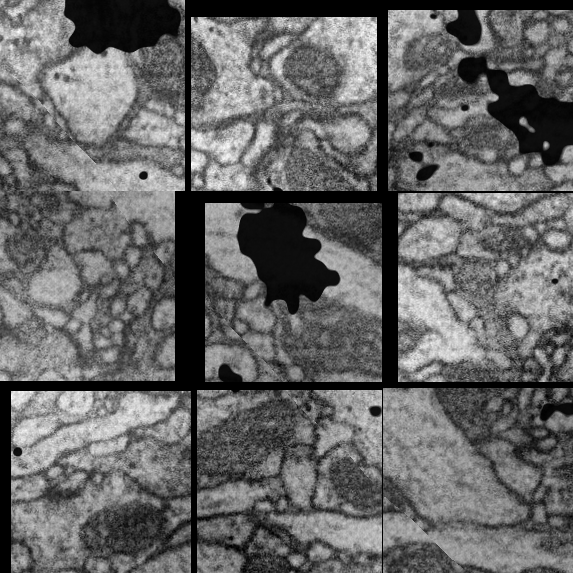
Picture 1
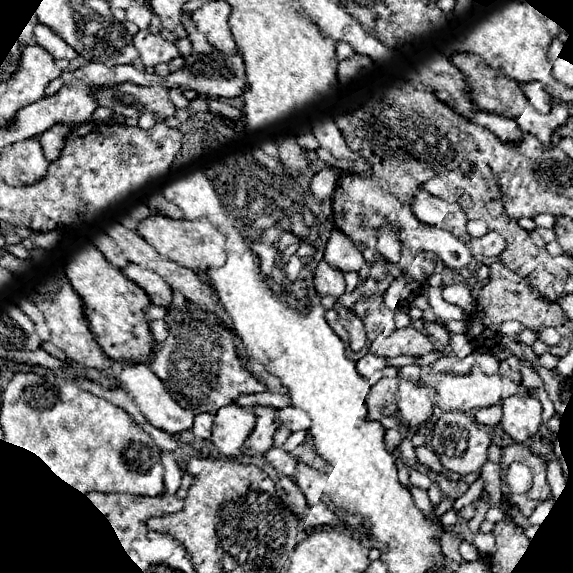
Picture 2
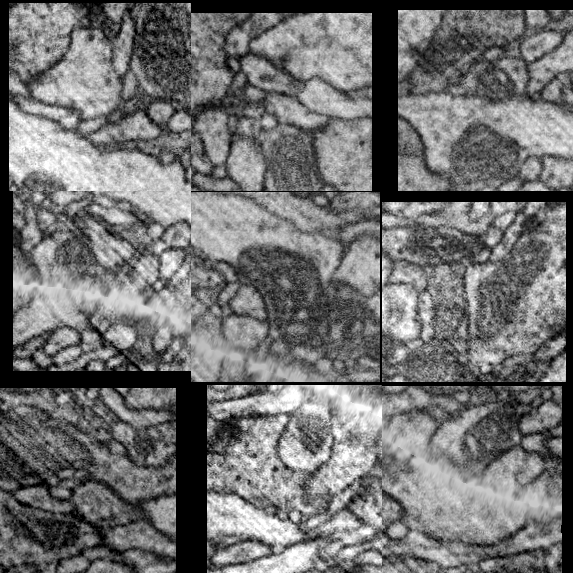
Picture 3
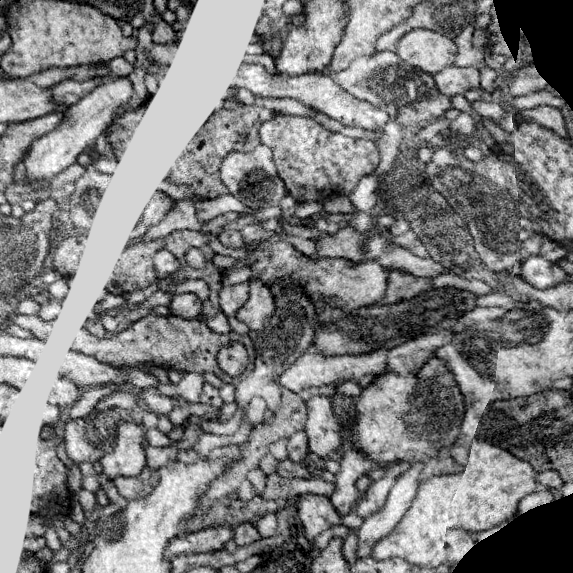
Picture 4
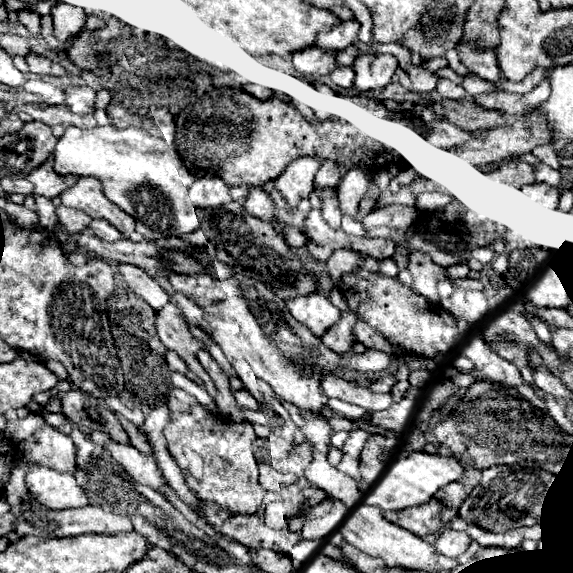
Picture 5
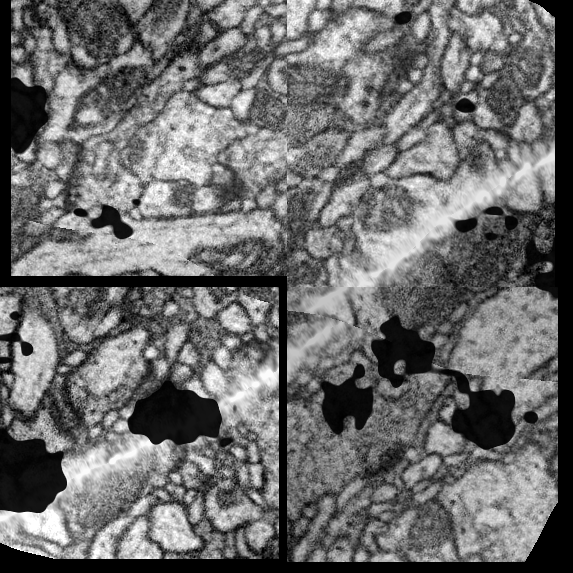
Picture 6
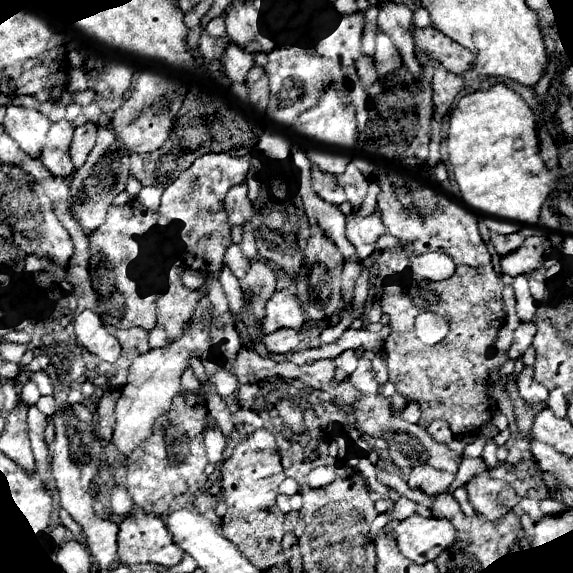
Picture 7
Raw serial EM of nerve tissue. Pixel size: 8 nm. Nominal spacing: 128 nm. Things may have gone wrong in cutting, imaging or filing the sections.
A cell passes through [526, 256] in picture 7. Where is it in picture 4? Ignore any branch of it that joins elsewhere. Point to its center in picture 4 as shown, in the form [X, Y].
[317, 513]

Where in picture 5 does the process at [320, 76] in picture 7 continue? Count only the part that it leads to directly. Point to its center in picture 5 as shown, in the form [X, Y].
[89, 197]

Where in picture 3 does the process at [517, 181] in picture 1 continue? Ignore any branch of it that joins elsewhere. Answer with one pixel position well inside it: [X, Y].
[354, 156]

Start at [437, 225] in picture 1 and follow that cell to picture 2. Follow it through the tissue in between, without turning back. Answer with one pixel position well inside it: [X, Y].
[197, 245]

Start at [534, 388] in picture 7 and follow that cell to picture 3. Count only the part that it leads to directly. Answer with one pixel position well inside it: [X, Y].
[121, 47]

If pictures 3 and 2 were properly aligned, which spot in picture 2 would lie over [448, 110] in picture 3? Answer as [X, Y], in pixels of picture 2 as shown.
[52, 324]

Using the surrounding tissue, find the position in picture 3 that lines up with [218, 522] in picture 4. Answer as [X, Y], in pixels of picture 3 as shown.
[133, 141]

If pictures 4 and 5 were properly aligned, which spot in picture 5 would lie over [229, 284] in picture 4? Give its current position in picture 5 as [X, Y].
[333, 352]

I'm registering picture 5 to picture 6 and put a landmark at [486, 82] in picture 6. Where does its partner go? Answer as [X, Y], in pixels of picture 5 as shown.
[6, 181]

